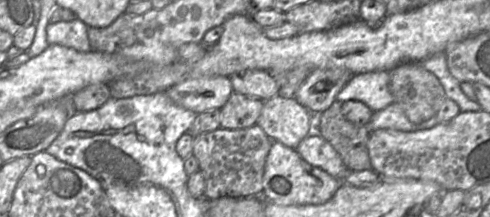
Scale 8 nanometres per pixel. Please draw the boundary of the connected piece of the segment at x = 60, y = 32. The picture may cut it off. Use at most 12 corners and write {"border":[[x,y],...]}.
{"border":[[79,18],[48,23],[49,44],[91,50],[88,26]]}

